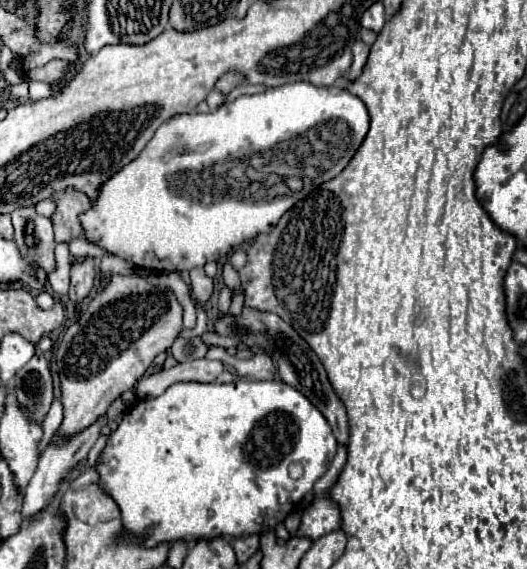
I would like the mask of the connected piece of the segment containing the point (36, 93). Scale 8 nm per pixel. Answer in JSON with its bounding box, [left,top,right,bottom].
[30,82,56,100]

